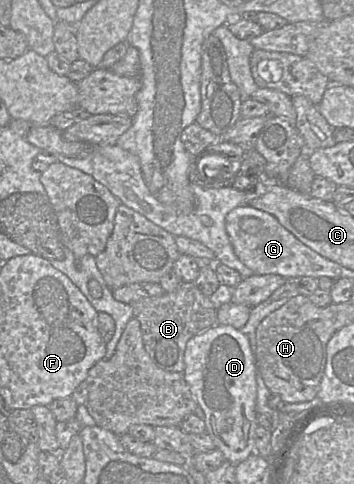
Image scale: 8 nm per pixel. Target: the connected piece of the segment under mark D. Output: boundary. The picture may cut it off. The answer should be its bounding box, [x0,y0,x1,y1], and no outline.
[184,325,258,465]

